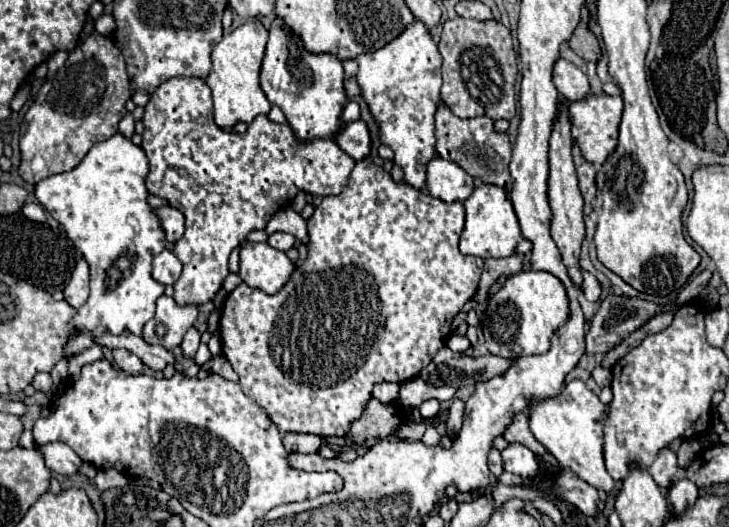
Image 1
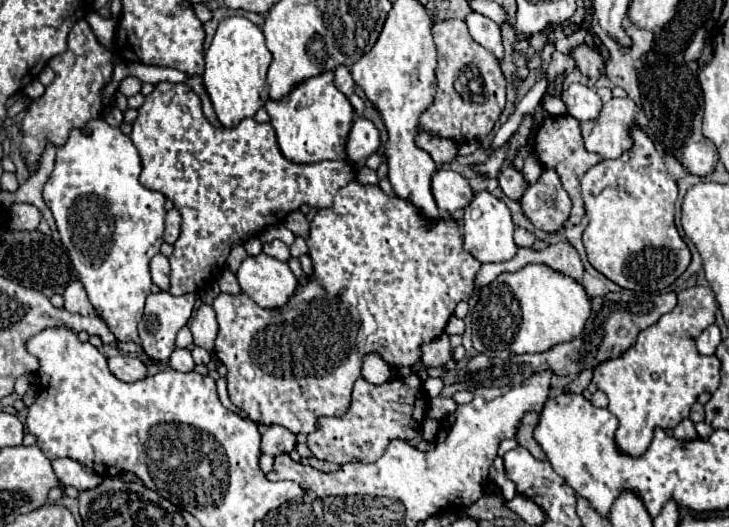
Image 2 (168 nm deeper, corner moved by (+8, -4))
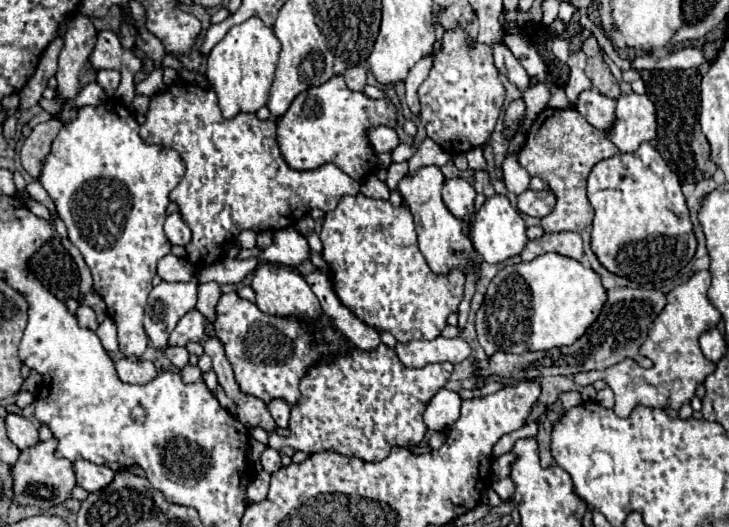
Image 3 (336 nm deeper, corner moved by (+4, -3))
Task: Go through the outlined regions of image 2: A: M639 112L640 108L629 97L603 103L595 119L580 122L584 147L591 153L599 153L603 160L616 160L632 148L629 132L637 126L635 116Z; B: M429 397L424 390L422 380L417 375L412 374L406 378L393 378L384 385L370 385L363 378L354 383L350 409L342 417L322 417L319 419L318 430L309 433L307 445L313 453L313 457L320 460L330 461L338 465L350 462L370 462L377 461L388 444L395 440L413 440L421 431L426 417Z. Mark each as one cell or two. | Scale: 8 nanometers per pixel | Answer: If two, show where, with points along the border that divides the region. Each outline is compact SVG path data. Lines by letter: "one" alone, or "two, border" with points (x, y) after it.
A: one
B: one

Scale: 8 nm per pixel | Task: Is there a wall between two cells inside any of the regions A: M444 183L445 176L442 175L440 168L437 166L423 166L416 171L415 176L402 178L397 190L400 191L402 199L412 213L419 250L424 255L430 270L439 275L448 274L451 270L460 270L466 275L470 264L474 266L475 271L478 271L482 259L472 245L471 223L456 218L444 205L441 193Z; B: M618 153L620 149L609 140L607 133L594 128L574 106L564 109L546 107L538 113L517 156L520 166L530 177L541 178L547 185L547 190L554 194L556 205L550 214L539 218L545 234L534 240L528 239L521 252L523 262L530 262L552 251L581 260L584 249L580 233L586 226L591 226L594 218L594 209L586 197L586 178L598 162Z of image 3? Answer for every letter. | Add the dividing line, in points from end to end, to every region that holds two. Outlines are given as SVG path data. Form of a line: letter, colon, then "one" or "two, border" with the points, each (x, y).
A: one
B: two, border (545, 233), (564, 230), (579, 233)

